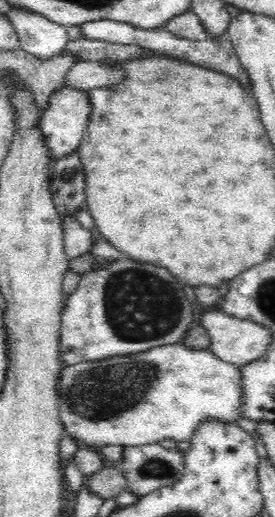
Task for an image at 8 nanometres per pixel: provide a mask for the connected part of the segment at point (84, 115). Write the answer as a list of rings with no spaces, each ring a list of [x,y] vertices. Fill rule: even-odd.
[[[63,85],[50,95],[48,107],[41,114],[39,128],[43,135],[44,145],[53,159],[59,160],[65,155],[70,155],[72,151],[77,151],[84,132],[88,127],[91,109],[89,97],[84,90]]]

